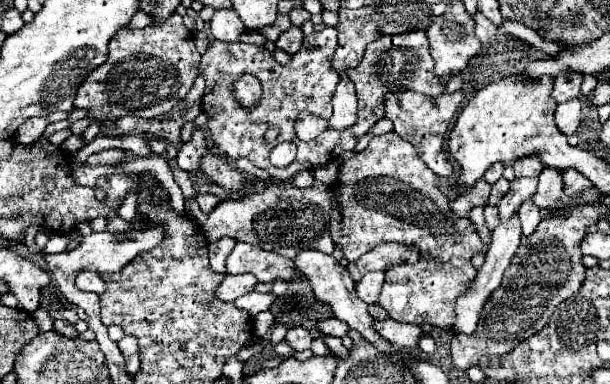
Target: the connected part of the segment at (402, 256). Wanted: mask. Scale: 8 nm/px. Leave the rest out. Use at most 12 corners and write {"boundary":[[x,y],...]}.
{"boundary":[[375,246],[347,270],[357,282],[365,272],[421,260],[417,246]]}

